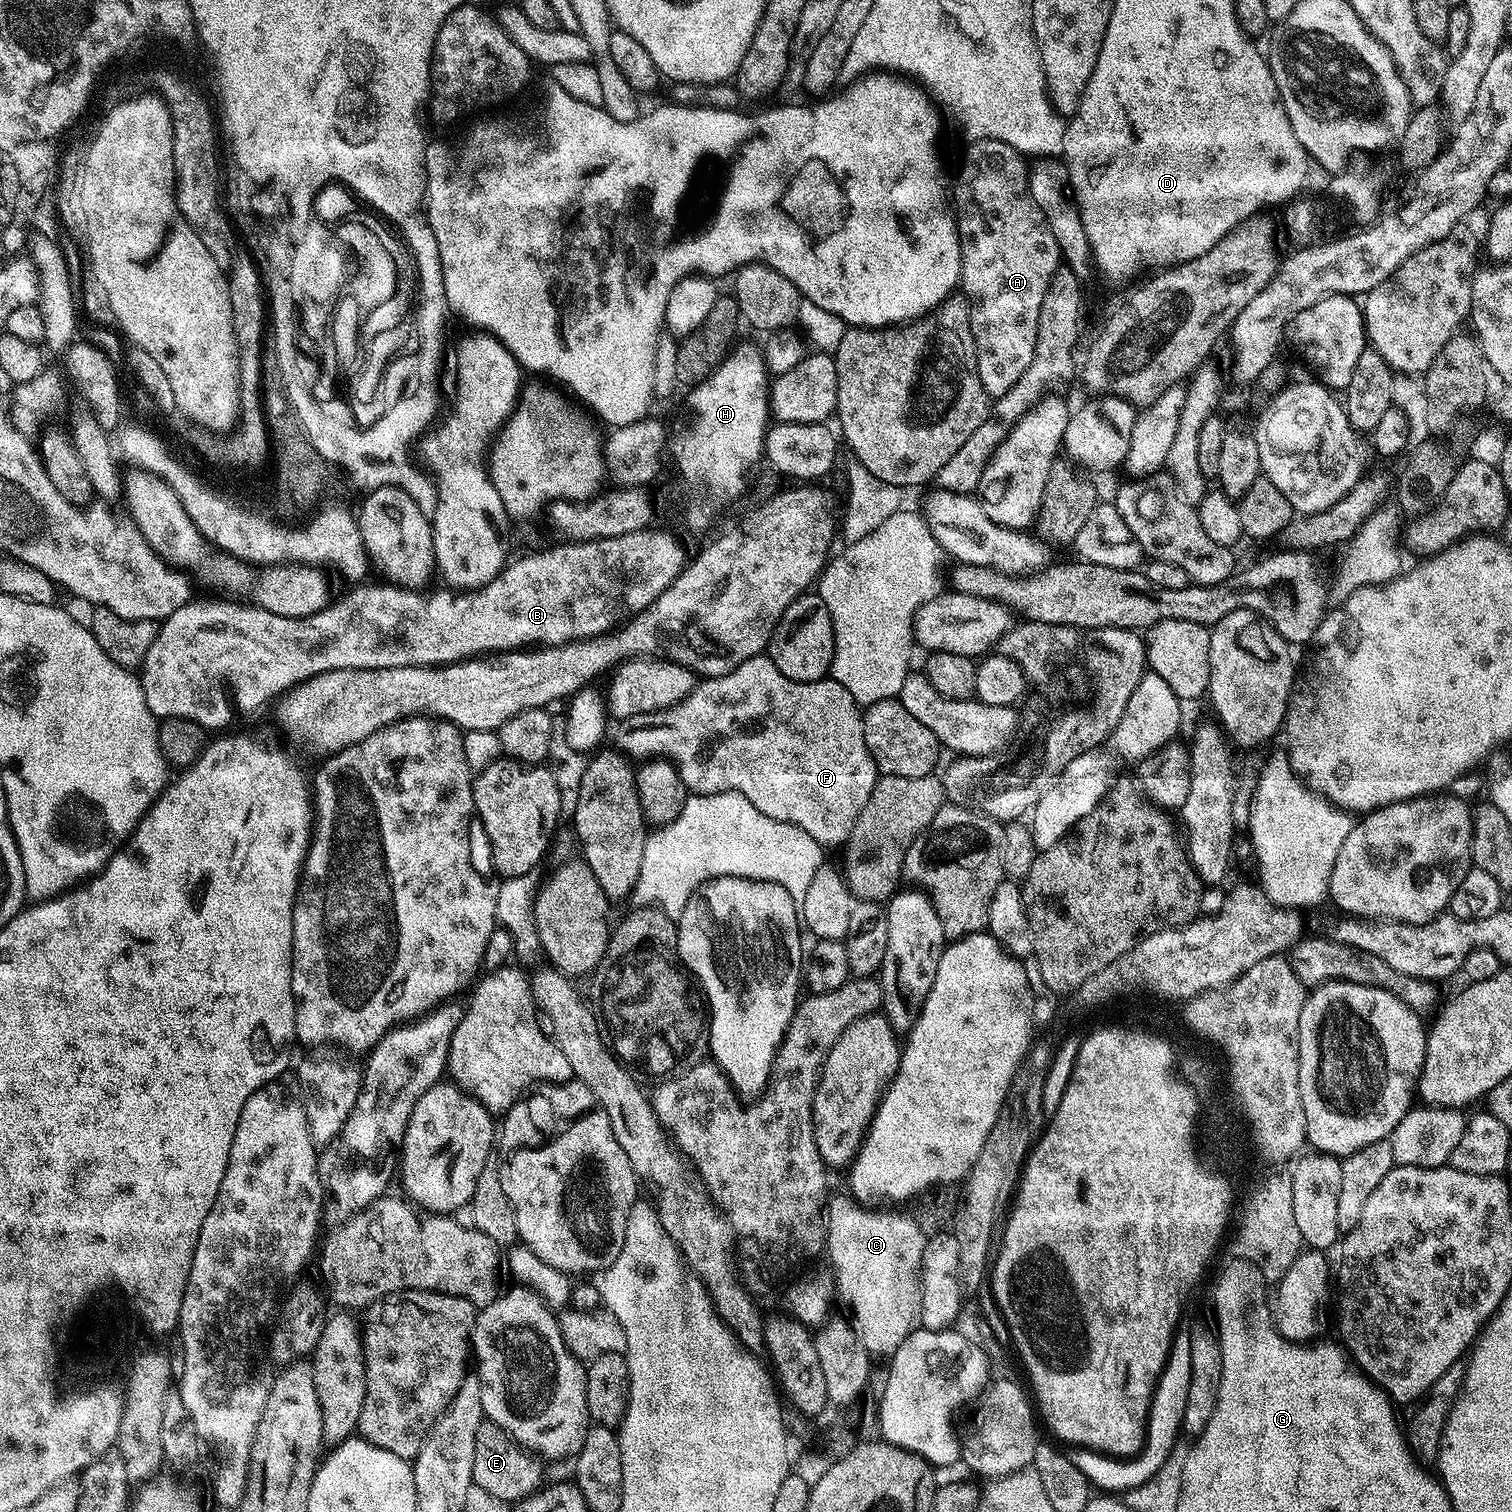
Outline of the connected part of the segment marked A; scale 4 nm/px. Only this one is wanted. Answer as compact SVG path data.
M972 140L969 145L964 152L964 161L960 164L960 173L954 176L954 215L956 228L960 232L960 284L963 291L971 297L970 326L976 343L978 374L982 378L982 386L986 390L986 394L990 398L995 398L1006 394L1006 390L1010 390L1010 386L1014 386L1014 382L1018 382L1018 378L1022 378L1026 366L1030 366L1030 358L1034 358L1034 342L1038 338L1038 310L1042 310L1042 298L1046 298L1050 278L1054 276L1056 269L1061 265L1062 257L1058 250L1058 242L1054 242L1054 234L1050 234L1050 230L1042 218L1042 210L1038 210L1034 198L1030 198L1028 164L1025 157L1017 149L1006 146L1004 140Z

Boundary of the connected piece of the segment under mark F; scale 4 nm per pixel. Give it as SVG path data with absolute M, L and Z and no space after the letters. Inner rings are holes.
M761 654L742 662L742 666L738 666L730 674L701 679L692 689L691 694L682 702L672 705L671 708L665 708L663 712L659 713L658 720L660 720L660 724L644 722L641 728L629 730L628 750L626 749L629 757L637 756L640 762L648 762L653 758L668 761L678 770L689 793L697 796L713 796L719 792L740 792L746 798L750 798L750 802L754 802L754 806L758 806L758 810L762 810L762 814L766 814L766 818L774 818L778 822L786 822L806 830L806 834L810 834L810 838L814 838L816 843L823 845L828 850L836 847L839 849L848 843L850 834L854 830L854 822L858 822L858 814L862 814L862 806L866 806L866 802L870 799L870 790L874 790L878 779L876 763L866 746L862 708L861 705L854 702L850 690L846 690L846 686L842 686L831 678L814 682L794 682L790 678L786 678L786 674L782 674L782 670L778 670L778 666L774 666L772 657L768 654Z

